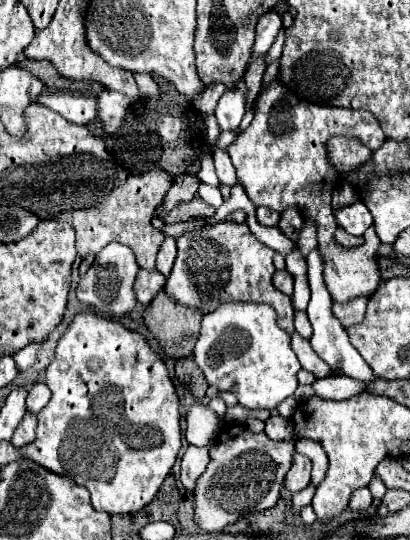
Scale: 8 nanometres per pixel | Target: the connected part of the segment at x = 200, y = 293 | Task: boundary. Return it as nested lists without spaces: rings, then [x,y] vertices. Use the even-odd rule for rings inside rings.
[[[230,220],[218,222],[214,226],[196,228],[184,232],[176,238],[178,256],[174,268],[166,282],[166,292],[174,296],[180,304],[200,308],[204,314],[216,308],[220,302],[266,302],[276,314],[280,326],[292,334],[294,332],[294,308],[292,300],[272,286],[272,276],[276,272],[272,264],[274,250],[262,244],[248,228],[248,224],[236,224]]]

